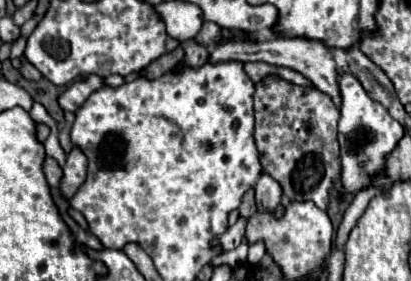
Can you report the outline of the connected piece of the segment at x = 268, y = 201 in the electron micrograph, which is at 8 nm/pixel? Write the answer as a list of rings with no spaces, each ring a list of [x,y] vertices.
[[[263,173],[255,185],[255,201],[259,211],[275,211],[281,203],[281,187],[275,179],[271,179],[267,173]]]

